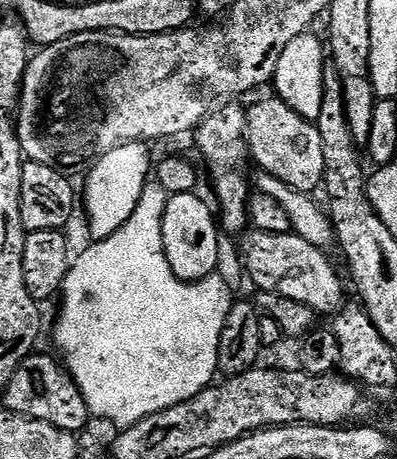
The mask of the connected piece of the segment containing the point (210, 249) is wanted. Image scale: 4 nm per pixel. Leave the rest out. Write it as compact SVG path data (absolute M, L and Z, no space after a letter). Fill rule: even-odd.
M201 194L171 195L167 198L162 222L162 240L172 273L185 283L206 281L218 267L220 227L215 212L201 199Z

